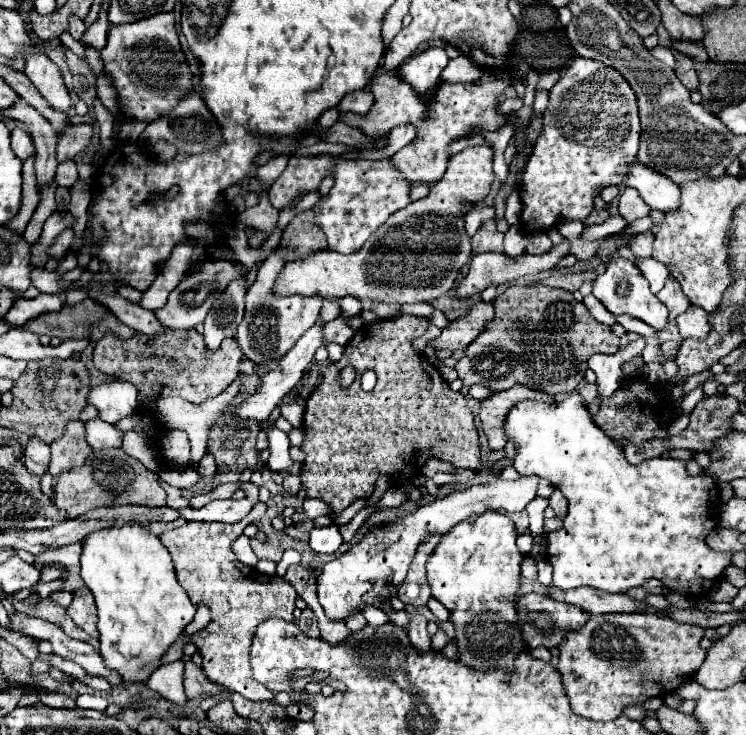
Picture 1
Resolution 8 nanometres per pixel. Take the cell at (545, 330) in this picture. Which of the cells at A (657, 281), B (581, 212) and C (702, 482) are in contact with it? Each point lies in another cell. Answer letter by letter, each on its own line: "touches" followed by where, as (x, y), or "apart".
A: apart
B: apart
C: touches (568, 393)

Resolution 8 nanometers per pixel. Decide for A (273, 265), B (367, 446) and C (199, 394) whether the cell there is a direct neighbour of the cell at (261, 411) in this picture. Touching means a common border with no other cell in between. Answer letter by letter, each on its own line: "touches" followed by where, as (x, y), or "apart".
A: touches (294, 343)
B: touches (339, 358)
C: apart

